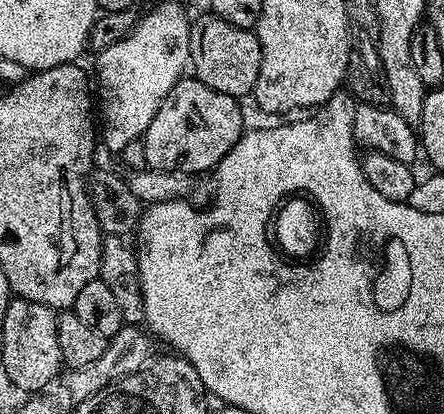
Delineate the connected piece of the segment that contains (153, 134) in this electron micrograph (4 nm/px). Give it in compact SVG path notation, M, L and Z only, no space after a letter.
M183 77L170 92L168 97L156 109L156 117L148 125L141 147L172 147L178 151L196 151L196 161L206 163L206 173L213 172L218 162L232 149L232 145L244 134L242 127L242 106L239 100L228 93L216 93L208 89L198 79Z

